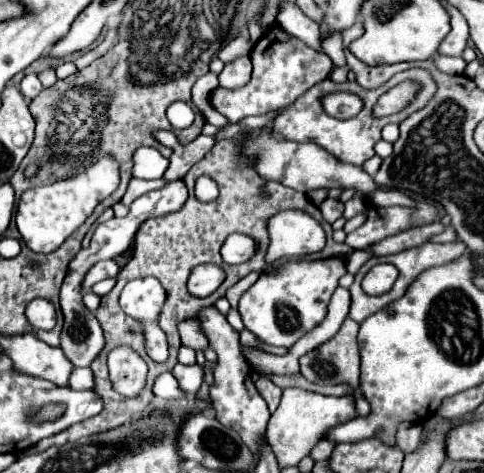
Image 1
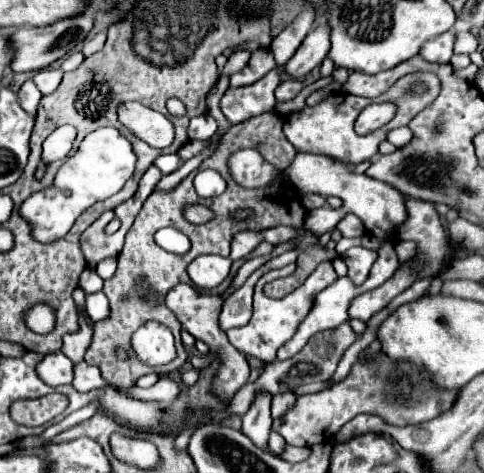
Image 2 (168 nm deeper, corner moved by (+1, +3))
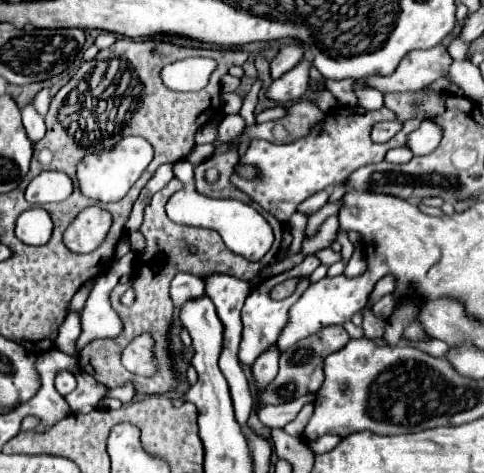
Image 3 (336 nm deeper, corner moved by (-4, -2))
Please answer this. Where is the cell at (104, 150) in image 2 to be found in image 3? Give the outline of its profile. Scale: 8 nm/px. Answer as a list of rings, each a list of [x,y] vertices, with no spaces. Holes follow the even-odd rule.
[[[121,137],[111,149],[93,151],[77,163],[77,177],[81,193],[99,203],[115,203],[127,195],[131,185],[141,177],[153,159],[153,147],[143,137]]]

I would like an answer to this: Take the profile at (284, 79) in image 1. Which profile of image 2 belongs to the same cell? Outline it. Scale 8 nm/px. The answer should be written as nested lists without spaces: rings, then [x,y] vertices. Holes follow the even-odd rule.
[[[270,70],[262,80],[244,86],[230,88],[220,100],[220,110],[230,124],[240,124],[252,116],[272,112],[276,98],[274,90],[280,84],[280,72]]]

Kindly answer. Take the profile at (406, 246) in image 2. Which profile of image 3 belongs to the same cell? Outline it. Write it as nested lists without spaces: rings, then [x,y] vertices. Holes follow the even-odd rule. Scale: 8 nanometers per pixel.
[[[387,275],[387,277],[383,277],[383,279],[375,285],[375,289],[373,289],[373,293],[371,293],[371,301],[375,303],[375,301],[379,301],[383,295],[393,293],[395,289],[397,289],[397,279],[395,279],[393,275]]]

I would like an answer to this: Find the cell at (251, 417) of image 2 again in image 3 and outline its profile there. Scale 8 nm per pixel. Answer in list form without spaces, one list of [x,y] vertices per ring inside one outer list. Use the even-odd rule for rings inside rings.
[[[271,347],[271,351],[265,351],[255,363],[253,363],[253,377],[257,383],[257,391],[263,393],[269,383],[277,377],[277,361],[279,361],[279,351],[277,347]]]

